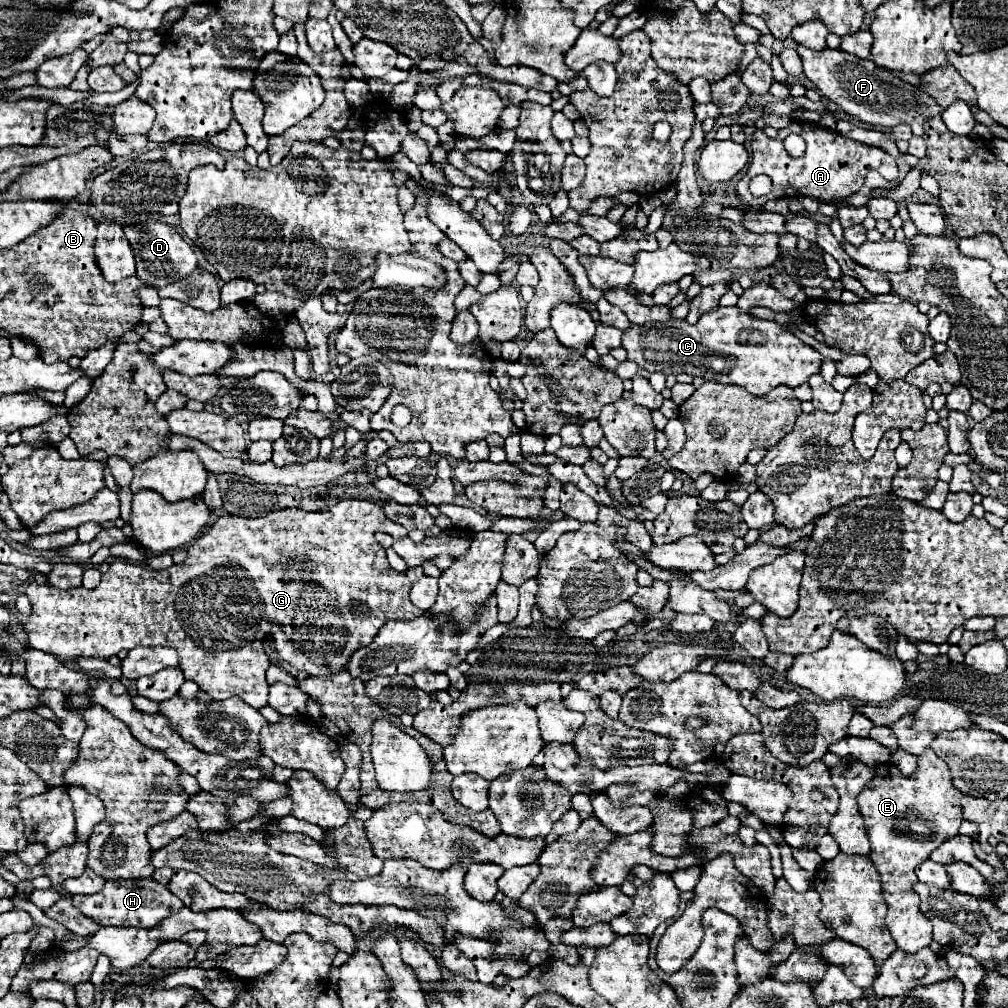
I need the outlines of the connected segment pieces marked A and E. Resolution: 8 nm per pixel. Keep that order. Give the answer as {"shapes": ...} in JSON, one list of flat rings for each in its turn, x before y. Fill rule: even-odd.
{"shapes":[[[791,121,785,129,779,129,779,135,775,139,767,137,765,131,755,129,751,135,751,149,753,153,751,153,749,171,743,175,743,179,737,183,735,189,741,205,753,207,753,209,759,209,767,199,779,199,779,197,787,199,787,197,803,197,803,195,815,197,823,203,841,203,843,199,847,199,849,195,857,193,863,187,865,177,871,169,879,171,887,181,895,181,899,177,897,159,887,151,883,151,881,147,871,147,871,145,853,141,841,135,839,131,829,131,829,129,823,129,821,125,807,123,807,121],[789,133,801,135,807,143,807,151,799,159,789,157,787,151,783,149,783,139],[757,173,765,173,773,181,773,193,769,193,767,197,753,197,749,193,749,181]],[[927,747,919,755,917,763,917,773,913,773,913,777,903,777,901,771,891,763,877,765,871,783,857,797,859,811,865,819,865,829,871,841,869,857,881,873,883,897,889,907,889,917,897,917,885,919,885,925,891,931,897,947,907,953,915,953,931,943,929,919,919,911,919,897,913,893,913,883,917,883,915,867,925,861,931,851,941,845,941,841,957,835,963,821,963,793,953,785,951,769,945,765,945,761,937,757,931,747],[919,779,925,779,925,805,923,785,919,785]]]}

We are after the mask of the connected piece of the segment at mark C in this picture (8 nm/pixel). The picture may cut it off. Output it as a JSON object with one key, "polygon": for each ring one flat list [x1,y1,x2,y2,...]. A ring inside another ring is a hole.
{"polygon":[[717,307,709,313,703,313,703,317,695,325,681,319,671,319,665,323,649,321,643,325,631,325,631,329,623,333,623,347,627,349,627,359,635,361,639,367,647,371,661,371,665,375,691,373,723,385,741,385,755,395,765,395,769,393,769,389,777,385,803,385,809,379,809,375,819,373,823,361,823,355,819,351,803,343,793,333,785,331,775,321,763,321,749,313,739,313,737,307]]}

